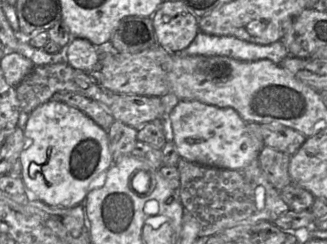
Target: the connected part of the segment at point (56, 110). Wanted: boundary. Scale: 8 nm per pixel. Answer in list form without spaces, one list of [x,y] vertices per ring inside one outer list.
[[[47,101],[29,114],[23,132],[24,148],[19,157],[21,178],[33,197],[52,207],[72,208],[82,205],[90,190],[104,184],[105,173],[114,163],[108,134],[79,109],[63,102]]]

